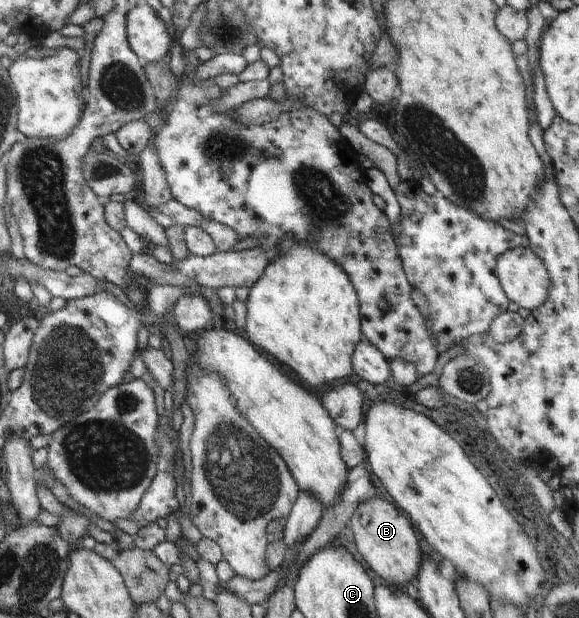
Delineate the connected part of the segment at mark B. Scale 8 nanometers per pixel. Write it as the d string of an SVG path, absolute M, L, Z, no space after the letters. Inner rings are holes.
M373 497L361 503L348 520L348 527L353 531L359 553L381 579L402 589L417 578L423 555L419 546L421 539L407 515L393 503L387 502L383 497Z

